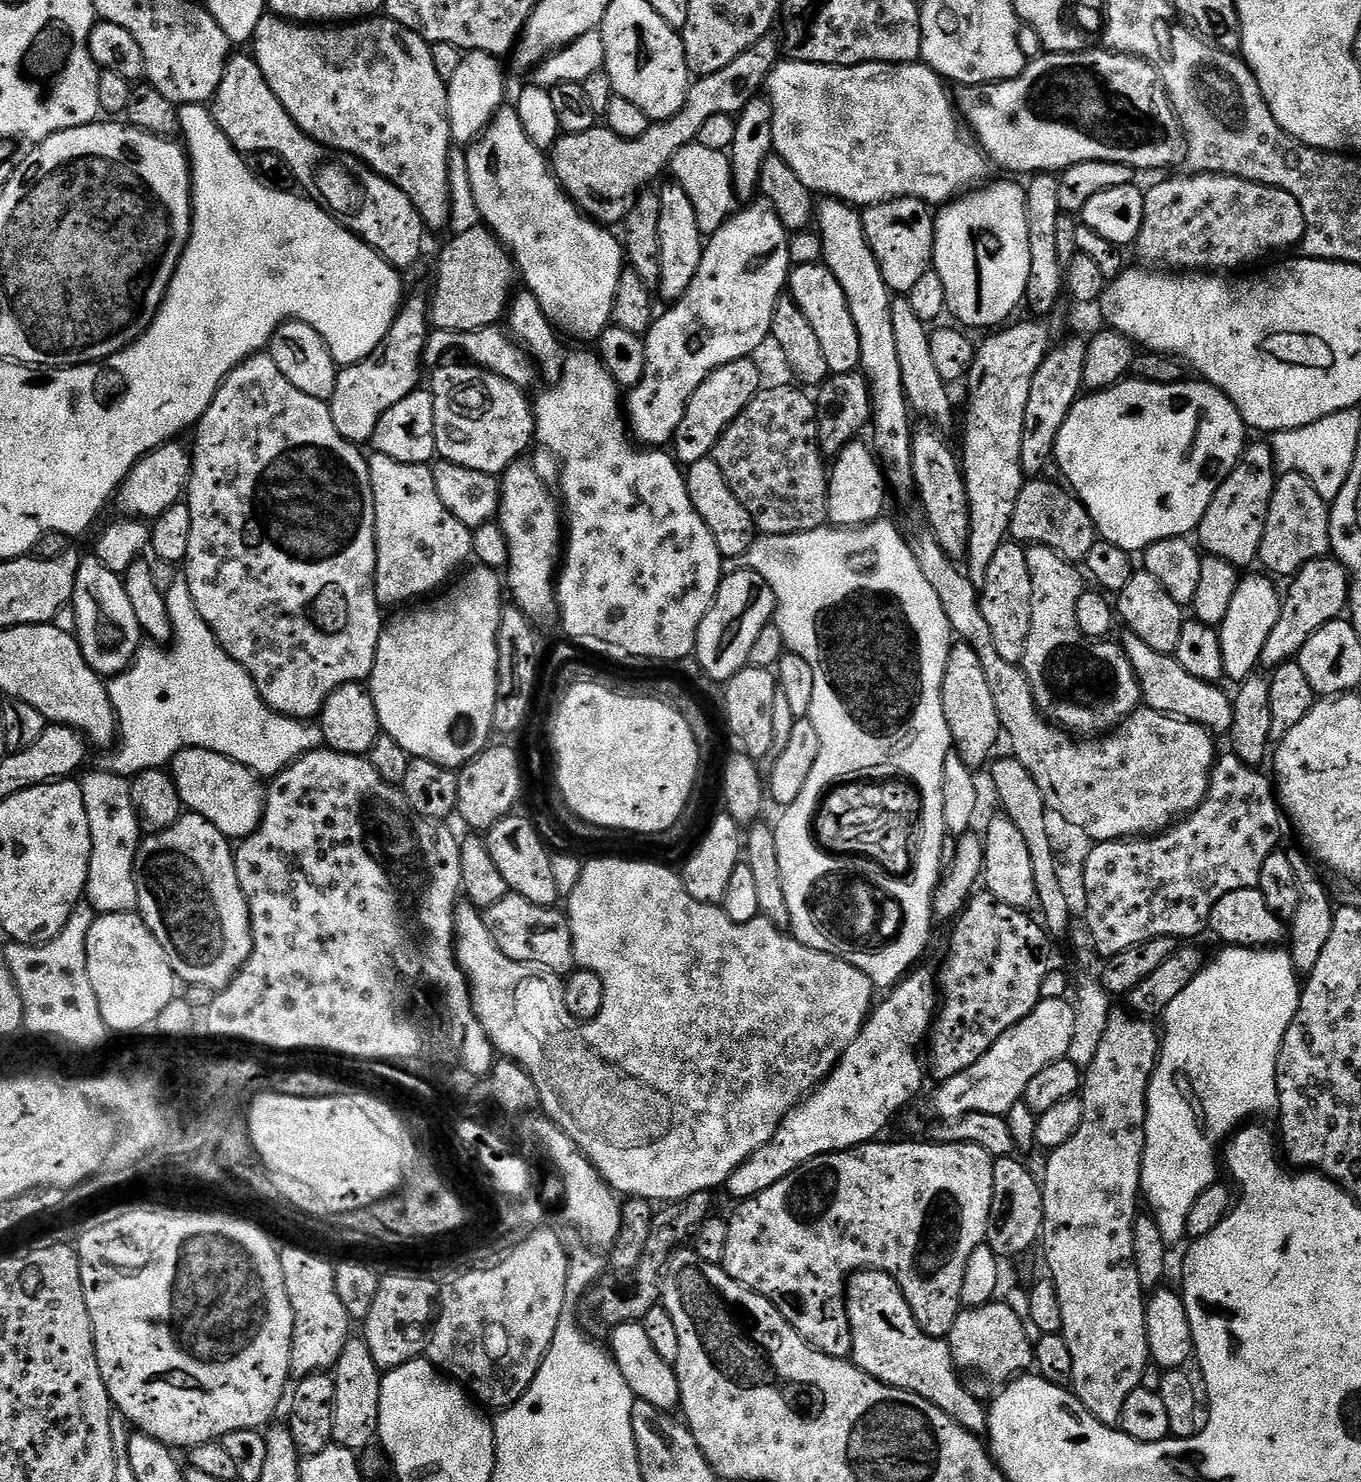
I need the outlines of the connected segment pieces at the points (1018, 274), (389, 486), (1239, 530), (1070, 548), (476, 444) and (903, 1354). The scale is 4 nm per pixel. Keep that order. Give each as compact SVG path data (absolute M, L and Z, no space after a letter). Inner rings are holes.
M994 180L943 205L936 217L934 271L940 275L946 286L950 312L953 312L961 320L959 323L968 330L972 330L976 324L976 312L1014 311L1016 303L1027 297L1028 279L1032 276L1028 194L1025 185L1015 184L1012 180Z
M373 451L371 455L367 457L367 462L370 486L374 490L376 519L376 597L381 606L404 606L409 602L431 597L465 567L463 564L472 556L473 529L458 522L458 518L454 518L454 514L450 514L446 506L442 506L442 498L438 498L438 486L434 486L434 474L428 464L398 462L394 458L386 458L386 454L378 451Z
M1249 443L1235 470L1220 483L1220 489L1214 494L1202 518L1198 537L1203 551L1213 556L1222 556L1237 566L1255 561L1260 555L1270 498L1276 489L1277 479L1278 467L1272 455L1271 443Z
M1032 478L1018 494L1017 506L1011 527L1011 539L1025 545L1047 544L1073 562L1087 561L1090 550L1096 545L1098 533L1096 523L1088 513L1088 507L1079 498L1074 498L1067 487L1059 488L1047 478Z
M444 362L435 369L436 372L432 376L432 385L430 391L434 398L434 434L436 435L436 456L442 460L449 460L458 466L466 466L470 470L482 470L482 474L490 474L499 477L506 471L510 465L515 464L517 460L525 455L524 451L528 447L533 447L534 437L536 435L536 418L534 415L533 405L527 400L525 389L519 388L517 384L511 384L506 378L502 378L498 374L488 371L487 368L479 367L471 362L463 362L464 364L448 364Z
M862 1268L852 1273L846 1281L844 1301L852 1331L851 1363L878 1382L926 1398L966 1430L987 1433L988 1408L980 1405L979 1398L960 1381L961 1373L947 1339L922 1331L910 1310L907 1296L902 1294L889 1272Z

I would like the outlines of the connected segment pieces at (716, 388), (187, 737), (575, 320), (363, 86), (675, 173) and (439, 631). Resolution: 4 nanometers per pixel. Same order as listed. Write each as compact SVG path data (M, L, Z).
M752 358L730 362L710 373L706 382L694 390L694 398L690 398L686 406L686 414L678 425L674 441L674 455L681 465L709 459L724 431L732 425L734 418L738 418L738 414L742 414L742 410L746 410L748 403L760 391L762 381L756 362Z
M177 578L169 588L167 585L166 595L168 597L168 613L170 614L170 622L172 623L170 646L164 647L155 642L141 643L140 649L136 651L136 658L132 661L128 671L120 672L117 676L113 676L107 681L108 697L116 711L118 739L111 749L110 754L108 754L112 756L108 756L104 760L103 767L105 769L119 776L131 778L137 776L140 772L144 772L147 768L164 768L171 765L173 758L184 748L205 748L206 750L214 750L234 762L246 766L252 772L255 772L257 777L271 778L278 775L282 770L286 770L295 760L299 760L301 756L325 747L324 735L322 734L319 723L306 720L293 720L292 717L284 716L281 712L276 712L270 706L266 706L266 702L258 694L251 674L238 662L234 662L234 658L230 658L230 654L226 654L226 650L220 645L218 638L210 630L210 626L206 626L206 618L202 618L202 614L198 614L198 606L194 606L194 594L190 594L190 586L187 580Z
M515 107L501 108L467 152L468 184L472 187L472 200L484 219L481 221L511 252L523 283L524 280L528 283L525 284L527 291L536 295L545 316L561 333L569 332L580 340L599 341L600 335L613 323L612 312L616 309L620 276L626 270L626 253L621 237L617 233L615 236L611 227L580 211L552 171L545 153L530 142Z
M265 14L258 22L255 34L250 41L251 51L274 94L278 94L278 102L286 106L290 118L294 118L297 126L312 140L319 144L327 144L329 149L341 154L357 156L368 167L382 174L390 182L394 182L414 202L414 206L422 214L425 225L429 229L444 228L452 216L452 180L448 177L448 163L452 160L452 127L448 113L448 85L438 74L432 57L432 45L423 40L417 32L404 28L398 22L387 18L360 18L355 22L345 23L343 26L317 26L312 22L297 22L275 14Z
M695 142L682 146L682 150L674 154L670 176L686 190L686 194L690 194L694 212L698 214L698 226L705 237L714 235L726 223L728 217L733 215L738 201L736 187L732 181L732 161L728 152L709 150L707 146Z
M476 566L473 572L467 572L440 594L445 596L437 595L431 602L397 611L400 613L385 623L378 638L376 661L370 677L372 701L378 710L383 735L396 739L409 756L453 770L489 747L488 735L494 732L492 715L498 690L498 626L506 607L506 588L497 569Z

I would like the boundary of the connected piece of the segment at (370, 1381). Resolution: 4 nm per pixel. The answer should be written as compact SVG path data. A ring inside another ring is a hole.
M349 1338L342 1346L334 1371L334 1434L332 1443L361 1453L371 1447L380 1431L380 1399L382 1398L382 1370L370 1354L370 1346L362 1338Z

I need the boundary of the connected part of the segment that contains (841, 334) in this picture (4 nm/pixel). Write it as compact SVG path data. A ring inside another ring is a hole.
M797 264L788 277L791 299L799 304L800 309L810 318L814 332L822 342L826 353L829 373L854 372L860 368L860 339L858 326L850 314L850 306L838 278L829 270L827 264Z

